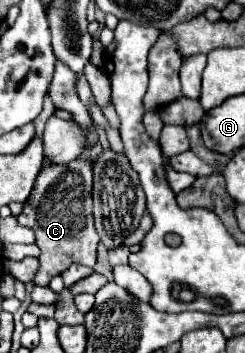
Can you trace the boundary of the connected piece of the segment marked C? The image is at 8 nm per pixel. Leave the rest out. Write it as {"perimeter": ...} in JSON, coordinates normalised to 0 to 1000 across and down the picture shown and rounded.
{"perimeter":[[[331,445],[298,450],[298,462],[273,462],[265,473],[249,473],[241,462],[176,462],[135,541],[102,569],[86,609],[69,615],[78,637],[143,654],[143,694],[167,705],[167,756],[151,768],[143,807],[192,807],[208,785],[249,779],[298,745],[331,745],[355,756],[380,756],[396,745],[404,677],[380,643],[371,524],[371,467]]]}

